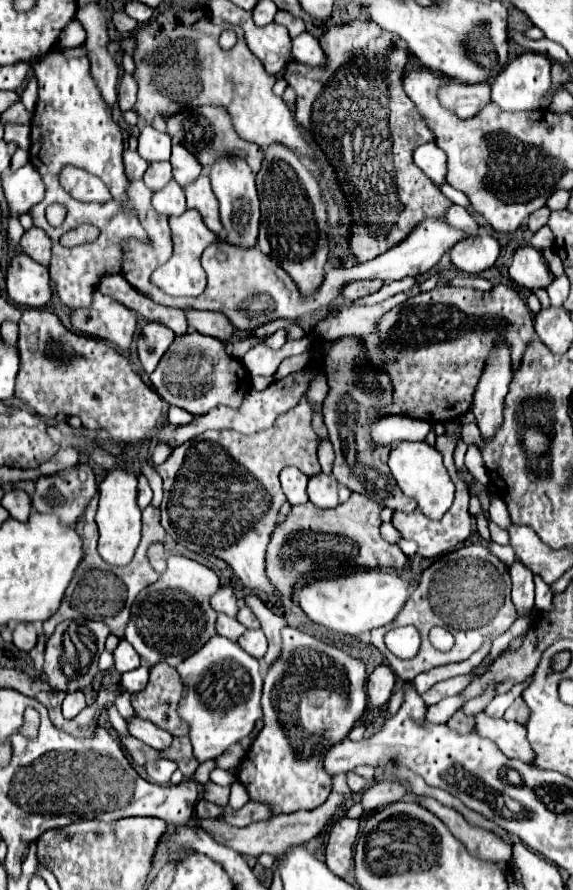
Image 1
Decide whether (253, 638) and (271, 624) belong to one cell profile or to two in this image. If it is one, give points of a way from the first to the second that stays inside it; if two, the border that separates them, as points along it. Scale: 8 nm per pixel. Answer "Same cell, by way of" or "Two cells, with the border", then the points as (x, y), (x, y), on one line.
Two cells, with the border (261, 628), (261, 630), (264, 632), (264, 635), (266, 636), (266, 639), (268, 640), (268, 648), (262, 661)

